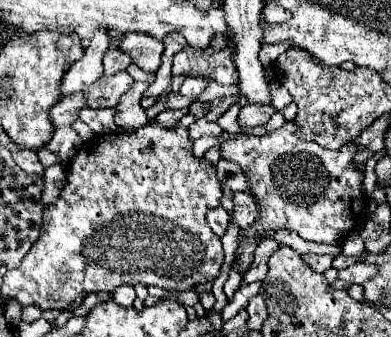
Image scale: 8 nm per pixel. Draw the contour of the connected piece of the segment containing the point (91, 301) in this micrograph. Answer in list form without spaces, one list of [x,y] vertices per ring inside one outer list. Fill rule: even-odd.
[[[104,292],[104,293],[89,293],[86,295],[83,303],[73,311],[73,317],[85,315],[95,307],[100,301],[107,301],[112,297],[112,293]]]

